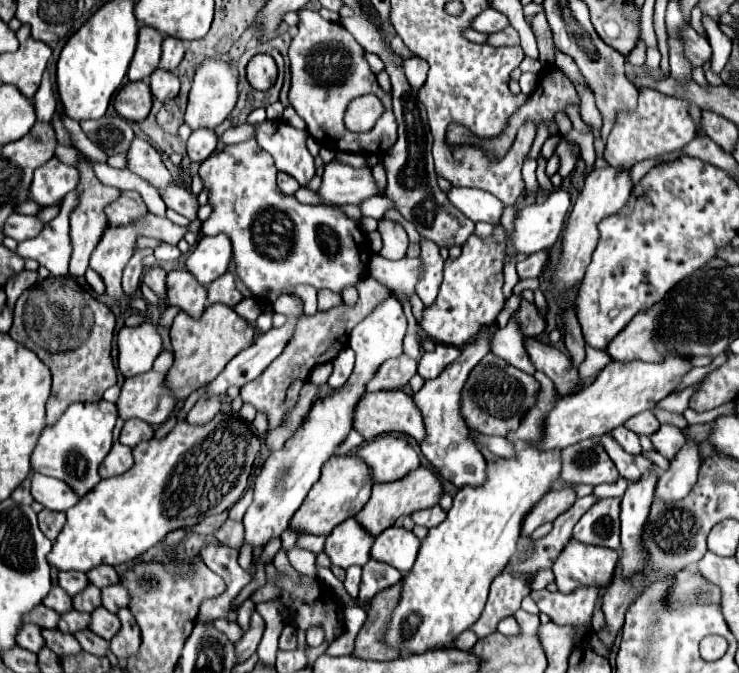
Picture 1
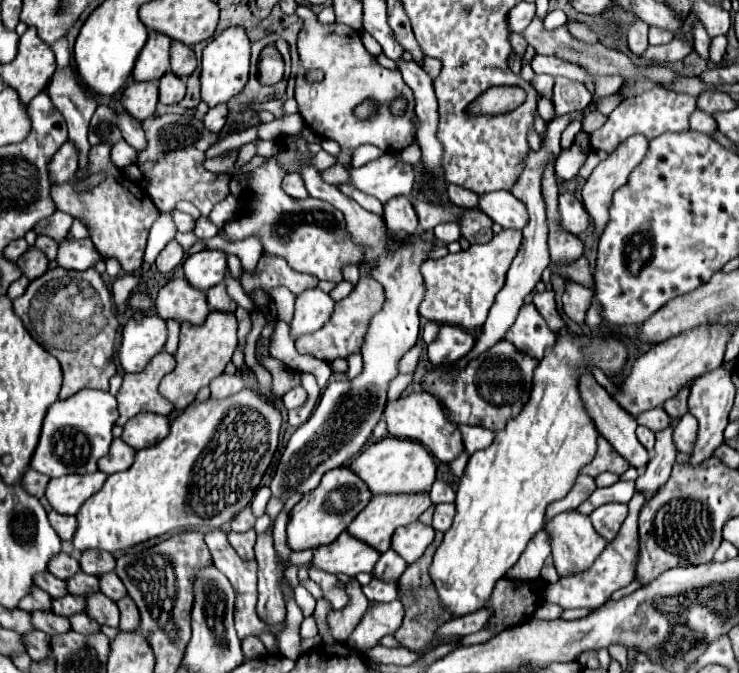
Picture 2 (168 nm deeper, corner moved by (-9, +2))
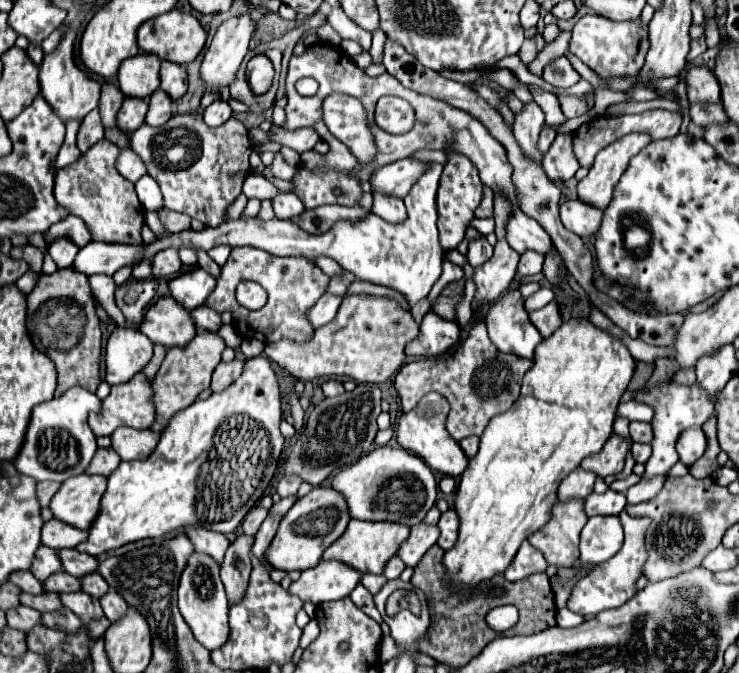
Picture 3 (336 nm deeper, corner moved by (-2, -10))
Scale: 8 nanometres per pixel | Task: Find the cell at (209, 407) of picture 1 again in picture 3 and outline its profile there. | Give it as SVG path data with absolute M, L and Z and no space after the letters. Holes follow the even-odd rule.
M233 358L231 362L223 362L223 360L221 360L221 362L217 364L217 368L215 368L215 372L213 372L211 390L213 390L213 392L225 390L235 378L241 376L243 364L245 364L245 360L241 360L241 358Z

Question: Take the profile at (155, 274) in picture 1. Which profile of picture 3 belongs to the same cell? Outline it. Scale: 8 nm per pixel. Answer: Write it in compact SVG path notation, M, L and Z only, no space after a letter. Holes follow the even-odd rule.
M167 248L165 252L159 252L153 258L153 276L161 278L161 276L173 276L183 268L179 252L175 248Z

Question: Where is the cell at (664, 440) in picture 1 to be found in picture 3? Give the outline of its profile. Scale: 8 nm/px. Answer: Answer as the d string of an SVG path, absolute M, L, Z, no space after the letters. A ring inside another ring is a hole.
M701 428L685 430L677 440L677 454L685 466L691 466L695 460L699 460L705 448L707 448L707 438Z

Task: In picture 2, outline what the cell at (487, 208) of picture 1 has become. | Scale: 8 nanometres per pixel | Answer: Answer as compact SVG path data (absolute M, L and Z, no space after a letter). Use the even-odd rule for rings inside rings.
M496 190L478 194L478 210L482 210L492 222L500 224L502 228L524 228L526 224L526 208L516 200L510 192Z

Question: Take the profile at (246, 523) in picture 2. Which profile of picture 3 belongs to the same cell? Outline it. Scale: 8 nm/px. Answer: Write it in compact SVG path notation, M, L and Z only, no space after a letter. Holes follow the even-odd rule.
M255 506L247 516L245 516L245 520L243 520L243 524L241 524L241 530L243 530L243 534L249 534L249 536L253 536L257 530L259 530L259 526L263 524L263 520L267 518L267 508L263 508L263 506Z

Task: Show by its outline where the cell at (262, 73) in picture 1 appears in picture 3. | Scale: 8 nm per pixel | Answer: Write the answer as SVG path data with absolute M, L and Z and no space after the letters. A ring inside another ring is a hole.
M253 56L247 64L247 82L255 94L265 94L273 82L273 64L267 56Z

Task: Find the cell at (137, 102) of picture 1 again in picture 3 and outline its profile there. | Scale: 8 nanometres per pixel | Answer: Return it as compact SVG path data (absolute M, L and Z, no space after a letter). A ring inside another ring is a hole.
M125 98L121 110L117 112L117 128L121 132L135 132L143 122L147 114L147 102L141 98Z

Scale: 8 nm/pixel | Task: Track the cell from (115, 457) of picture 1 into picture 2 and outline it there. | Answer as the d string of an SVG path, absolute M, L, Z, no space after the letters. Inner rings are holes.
M114 438L108 456L104 456L104 460L100 460L98 468L102 472L106 472L108 476L116 474L116 472L124 472L132 466L134 456L136 456L134 448L130 448L122 438Z

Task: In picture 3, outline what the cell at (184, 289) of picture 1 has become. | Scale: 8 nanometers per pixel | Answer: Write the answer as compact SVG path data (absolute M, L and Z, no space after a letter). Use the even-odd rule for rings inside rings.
M171 296L159 298L143 316L143 322L139 330L153 342L161 344L165 348L185 348L189 340L197 334L197 328L193 328L191 314L181 308Z

